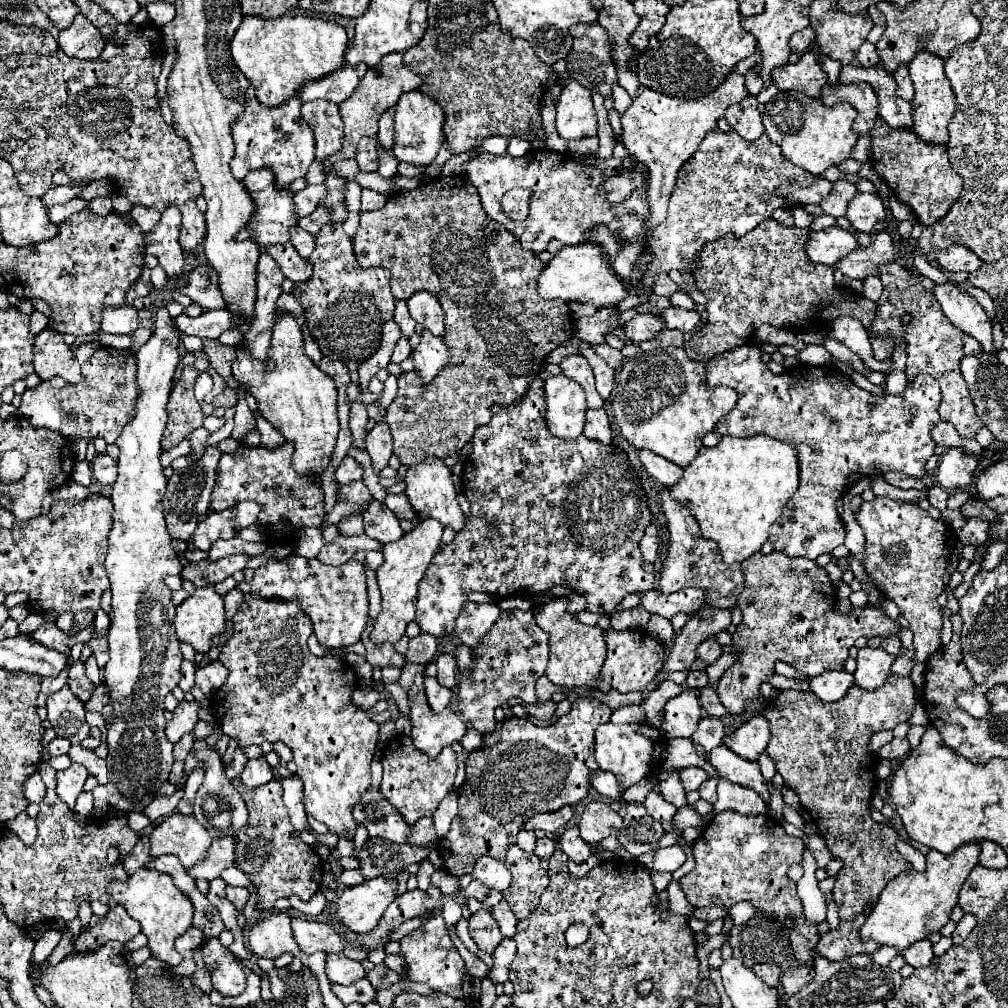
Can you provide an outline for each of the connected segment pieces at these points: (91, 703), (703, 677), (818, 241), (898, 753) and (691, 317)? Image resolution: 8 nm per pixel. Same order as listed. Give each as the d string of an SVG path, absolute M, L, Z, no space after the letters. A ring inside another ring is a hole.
M98 685L94 689L94 693L92 693L92 697L88 701L84 701L84 707L86 707L86 711L100 713L106 707L106 703L108 703L108 699L106 699L106 687L104 685Z
M688 671L688 677L686 677L686 687L688 689L702 689L710 683L706 671Z
M828 227L810 233L806 253L814 263L836 265L836 261L844 259L848 253L856 251L858 247L860 245L850 231L844 231L840 227Z
M904 737L904 739L892 739L890 743L886 743L880 751L880 757L884 757L884 759L898 759L898 757L904 757L904 755L908 755L910 753L910 743L908 743L908 739Z
M668 307L660 313L660 317L664 319L664 325L666 329L678 329L682 333L690 333L696 323L700 321L698 313L692 309L692 311L686 311L686 309L676 309L676 307Z

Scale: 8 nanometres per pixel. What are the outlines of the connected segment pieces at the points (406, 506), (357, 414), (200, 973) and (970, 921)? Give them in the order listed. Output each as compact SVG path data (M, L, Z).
M406 493L388 494L388 497L384 499L384 503L390 511L394 511L394 515L398 519L410 519L410 521L418 519L418 513L410 507L410 501L408 501Z
M362 389L358 399L352 403L350 411L350 431L352 431L352 447L364 451L364 437L366 437L366 425L368 425L368 411L366 405L374 403L378 395L372 395L368 389Z
M199 948L195 951L194 959L196 962L196 971L192 975L192 983L202 989L204 993L210 993L213 990L212 983L210 983L210 973L203 960L202 949Z
M966 913L966 915L956 923L956 929L954 929L954 933L952 933L952 941L954 941L956 945L962 943L962 941L970 935L970 931L974 929L974 925L976 925L976 917Z

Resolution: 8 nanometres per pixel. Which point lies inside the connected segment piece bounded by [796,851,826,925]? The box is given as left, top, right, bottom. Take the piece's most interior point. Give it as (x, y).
(813, 901)

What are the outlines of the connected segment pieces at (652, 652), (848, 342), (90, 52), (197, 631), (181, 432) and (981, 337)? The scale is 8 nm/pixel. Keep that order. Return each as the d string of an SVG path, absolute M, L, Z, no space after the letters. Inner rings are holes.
M606 631L604 639L608 645L608 655L600 675L620 693L644 689L664 665L664 645L640 631Z
M852 317L836 319L832 329L830 329L830 335L834 339L838 339L840 343L844 343L848 349L852 349L872 371L880 371L880 373L894 371L894 363L890 359L876 361L872 357L872 347L870 347L868 333L858 319L852 319Z
M78 13L74 17L74 23L68 29L60 31L58 45L70 57L92 61L100 57L106 41L100 35L100 31L92 25L92 21L88 21L82 13Z
M214 585L196 589L176 607L174 625L180 641L190 643L198 653L208 653L212 637L220 635L226 625L222 595Z
M184 369L182 377L174 385L168 399L168 423L162 435L162 449L170 449L178 445L180 439L188 437L192 429L200 427L204 421L204 413L200 403L194 397L194 379L198 377L198 369Z
M952 283L936 285L934 295L952 325L960 327L964 333L978 339L986 353L998 353L994 349L992 323L990 323L988 315L984 313L984 309L976 303L976 299L972 299L968 293L962 293L960 289L956 289L956 285L952 285Z

